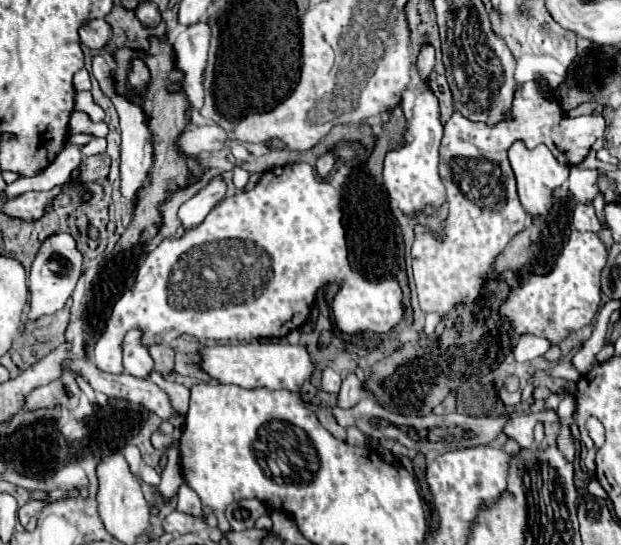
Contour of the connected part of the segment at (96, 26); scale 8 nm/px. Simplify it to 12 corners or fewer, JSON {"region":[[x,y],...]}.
{"region":[[91,20],[79,30],[81,42],[101,50],[111,40],[105,20]]}

